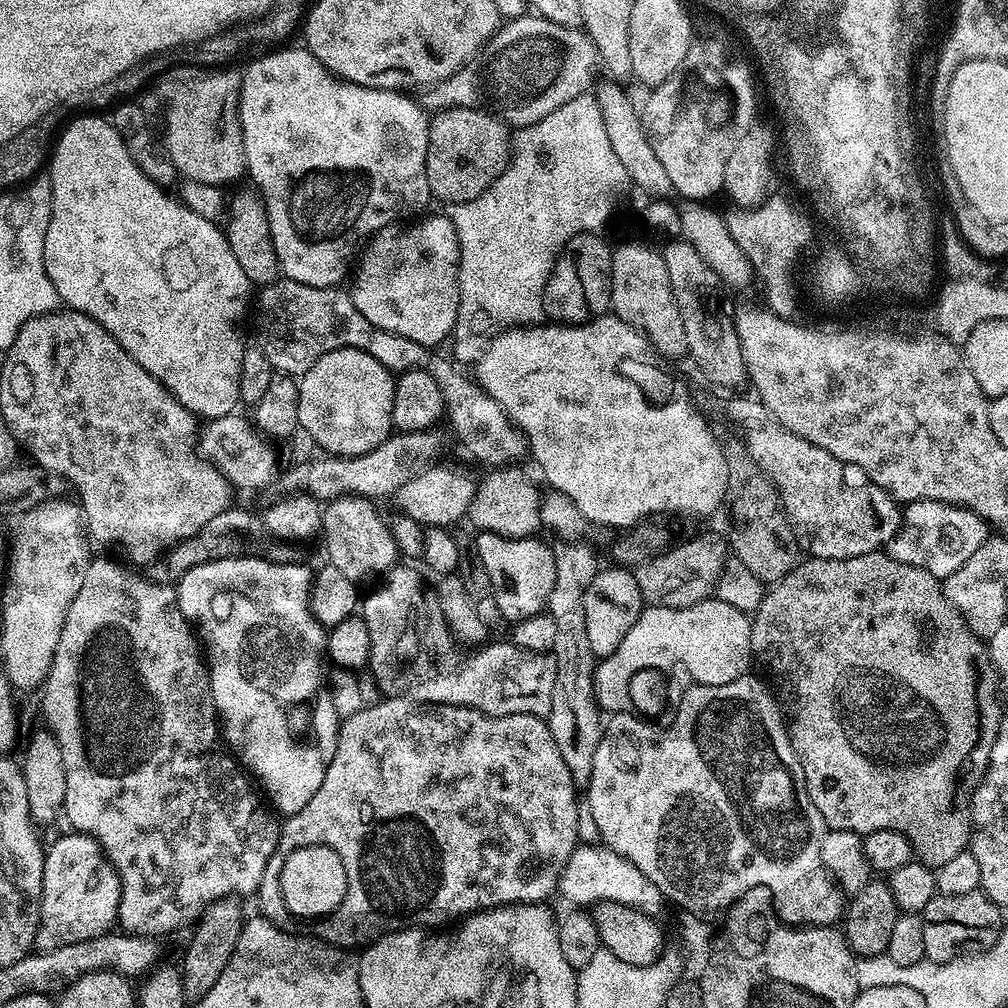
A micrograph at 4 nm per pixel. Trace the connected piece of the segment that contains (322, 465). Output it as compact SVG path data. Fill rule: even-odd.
M427 428L421 432L397 431L365 456L320 454L317 460L304 460L301 464L294 465L289 472L281 471L278 484L280 480L285 493L307 492L321 502L337 500L343 496L377 498L376 496L388 496L391 492L393 495L399 493L400 488L410 482L410 478L414 478L439 457L436 455L443 444L444 436L440 430Z

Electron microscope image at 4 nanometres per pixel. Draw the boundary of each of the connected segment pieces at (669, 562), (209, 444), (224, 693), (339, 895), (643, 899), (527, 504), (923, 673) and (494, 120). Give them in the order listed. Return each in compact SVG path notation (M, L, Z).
M704 532L693 540L687 540L635 569L638 590L645 605L654 608L685 608L707 600L715 593L718 574L722 572L730 552L725 537L716 532Z
M241 414L220 416L216 420L208 420L198 432L198 452L203 459L212 464L233 489L264 488L273 483L277 475L276 456L269 443L256 431L253 421Z
M258 556L222 558L214 562L202 562L202 566L194 566L194 570L186 570L186 574L179 576L178 583L175 585L178 606L189 624L198 633L203 647L207 649L208 677L212 683L212 697L216 703L219 723L222 725L223 739L237 761L255 777L258 784L258 779L260 779L259 787L261 789L264 787L268 791L273 804L271 807L284 818L298 814L298 810L302 810L302 806L306 806L306 802L310 802L310 798L318 794L318 786L322 786L322 778L326 778L326 770L334 758L336 739L341 726L327 687L322 686L326 680L326 667L324 668L324 664L326 665L326 628L313 618L309 609L309 595L312 592L314 572L313 569L310 570L300 563L273 564Z
M279 834L279 842L274 854L267 863L269 868L276 868L276 876L282 876L284 902L293 915L334 917L342 901L348 900L348 888L352 888L352 880L348 880L348 864L344 864L344 856L328 844L328 840L308 840L308 844L292 844L292 848L284 848L284 836Z
M584 842L572 851L564 867L563 874L560 876L559 895L564 895L572 903L569 905L572 906L595 906L605 900L606 902L625 904L631 908L639 908L641 912L653 918L659 917L659 912L666 907L666 901L663 894L658 890L658 886L654 886L654 882L650 882L646 878L646 874L642 874L642 870L638 870L638 866L634 866L614 850L603 846L595 848L596 846L595 843Z
M496 466L483 477L479 477L476 485L476 493L474 494L474 502L470 502L470 510L468 511L467 523L473 524L473 529L481 532L493 532L499 536L506 538L518 538L519 540L527 540L537 535L536 531L542 528L542 492L536 489L536 484L523 472L522 469L516 468L520 466Z
M884 550L871 552L870 554L858 554L858 558L838 558L837 560L827 560L817 556L804 558L797 563L792 571L787 572L782 579L777 580L775 584L765 591L762 602L758 605L756 611L751 613L750 619L752 621L750 646L752 647L755 663L757 665L760 663L772 675L773 681L771 680L771 683L774 685L774 695L784 713L790 742L798 754L798 762L802 766L802 774L806 778L806 790L810 794L810 802L814 802L814 806L818 806L818 814L822 814L822 818L828 824L829 829L834 832L838 830L859 832L861 837L869 836L874 830L898 830L903 836L907 836L912 841L915 859L921 864L927 864L933 870L940 868L946 862L951 862L955 856L965 852L972 839L972 796L976 792L976 788L979 787L980 780L986 774L988 763L990 762L990 752L994 750L994 742L1000 729L1001 713L999 711L995 712L988 704L995 702L996 695L1000 692L999 686L1001 687L1001 685L998 683L996 665L990 662L987 643L977 636L976 633L972 632L970 626L962 618L962 614L946 598L944 585L938 577L926 570L922 570L918 566L910 566L906 562L898 562Z
M448 106L440 111L444 112L433 115L428 126L426 178L437 201L465 204L482 195L507 170L514 136L509 125L485 109Z

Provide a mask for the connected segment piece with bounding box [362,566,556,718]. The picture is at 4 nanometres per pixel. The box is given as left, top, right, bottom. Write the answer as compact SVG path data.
M397 567L389 571L383 577L384 585L376 588L368 597L366 595L362 600L362 615L366 622L366 630L370 630L370 658L368 659L368 668L381 693L388 698L403 698L405 700L415 700L421 704L461 704L463 708L477 708L487 716L505 716L506 714L530 714L531 716L542 716L547 718L550 714L550 701L554 699L554 674L556 673L556 659L547 652L531 652L525 648L519 648L518 645L505 642L505 644L485 643L477 647L467 656L465 649L461 647L452 631L448 628L446 618L442 618L442 610L436 601L435 591L431 587L423 588L424 580L412 568Z

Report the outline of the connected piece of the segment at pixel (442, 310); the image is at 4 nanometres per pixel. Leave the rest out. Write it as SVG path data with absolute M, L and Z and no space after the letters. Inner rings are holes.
M447 214L427 216L428 215L425 215L423 218L412 222L409 228L400 228L404 226L389 226L383 228L381 232L376 233L375 236L367 241L366 247L359 253L358 263L355 265L354 275L351 277L351 280L353 280L352 288L350 287L350 295L354 306L358 306L358 311L374 326L378 326L382 330L390 330L390 334L398 334L402 338L410 338L419 344L435 346L435 344L442 343L447 336L451 337L456 327L458 306L460 305L460 243L458 242L458 230L454 230L454 222Z

